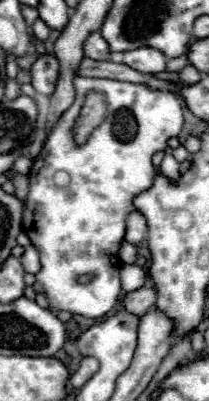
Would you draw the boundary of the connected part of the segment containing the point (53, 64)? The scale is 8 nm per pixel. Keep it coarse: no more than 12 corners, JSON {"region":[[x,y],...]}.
{"region":[[40,55],[30,69],[32,87],[50,95],[60,65],[54,55]]}

